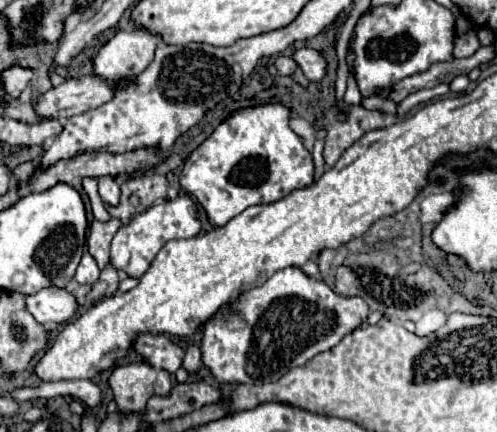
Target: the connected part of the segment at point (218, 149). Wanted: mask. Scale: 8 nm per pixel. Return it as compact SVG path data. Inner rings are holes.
M259 104L247 106L231 112L211 136L207 136L185 160L179 174L179 182L187 194L191 194L207 212L213 226L225 226L231 218L241 214L253 204L269 204L281 196L293 192L293 188L303 188L313 182L313 158L303 146L301 138L289 126L291 110L283 104Z

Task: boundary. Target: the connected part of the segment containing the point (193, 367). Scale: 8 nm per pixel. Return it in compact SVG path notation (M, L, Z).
M187 344L185 346L185 358L183 358L183 368L193 376L193 378L199 378L197 370L201 366L201 352L195 344Z

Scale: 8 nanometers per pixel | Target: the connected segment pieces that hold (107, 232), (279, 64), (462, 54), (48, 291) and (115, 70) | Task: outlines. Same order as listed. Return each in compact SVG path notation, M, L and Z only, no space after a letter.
M115 218L105 224L97 222L97 220L91 224L87 246L89 246L89 254L95 258L99 268L105 268L109 264L109 244L119 226L121 226L121 222Z
M279 56L279 58L275 60L275 68L277 68L279 76L291 76L291 74L297 70L297 64L293 64L293 58Z
M469 30L465 34L459 34L455 38L455 48L453 48L453 56L455 58L467 58L471 56L473 52L477 52L481 48L481 42L475 34L475 30Z
M49 286L33 296L27 296L27 310L41 324L69 322L75 316L77 308L79 304L75 296L65 288L57 288L57 286Z
M143 28L119 30L93 58L93 74L109 84L125 76L135 76L151 64L159 42L159 36Z

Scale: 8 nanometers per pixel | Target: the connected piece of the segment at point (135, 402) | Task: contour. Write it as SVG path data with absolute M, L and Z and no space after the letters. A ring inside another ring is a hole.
M149 364L113 366L109 386L115 392L115 402L121 412L141 412L145 400L171 390L171 374Z

